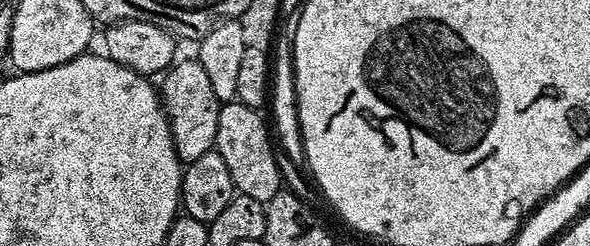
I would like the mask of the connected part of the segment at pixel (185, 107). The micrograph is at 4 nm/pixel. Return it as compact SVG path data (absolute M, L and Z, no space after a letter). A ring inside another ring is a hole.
M194 57L187 58L184 62L176 61L166 71L163 80L161 105L166 113L167 123L171 125L175 155L178 156L180 162L186 164L197 160L197 156L205 156L205 152L213 149L221 104L217 96L213 96L213 88L209 84L209 75L205 72L205 68Z

